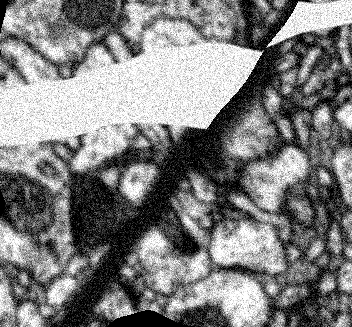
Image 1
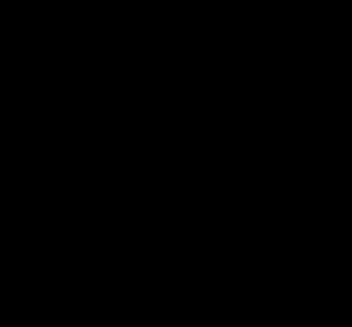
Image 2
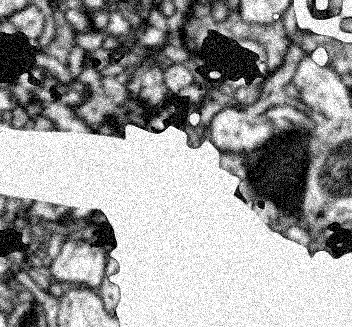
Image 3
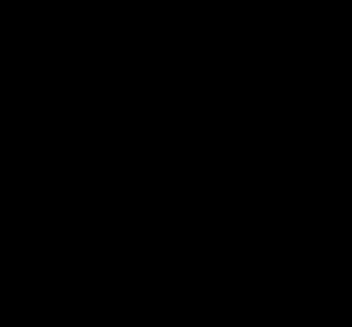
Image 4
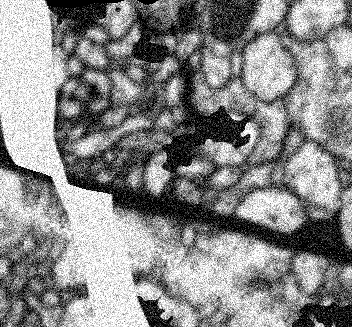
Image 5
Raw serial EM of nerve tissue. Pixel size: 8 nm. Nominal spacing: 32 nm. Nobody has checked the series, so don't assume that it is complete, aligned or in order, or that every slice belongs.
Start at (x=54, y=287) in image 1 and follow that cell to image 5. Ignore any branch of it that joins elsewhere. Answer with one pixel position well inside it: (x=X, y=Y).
(x=351, y=277)

